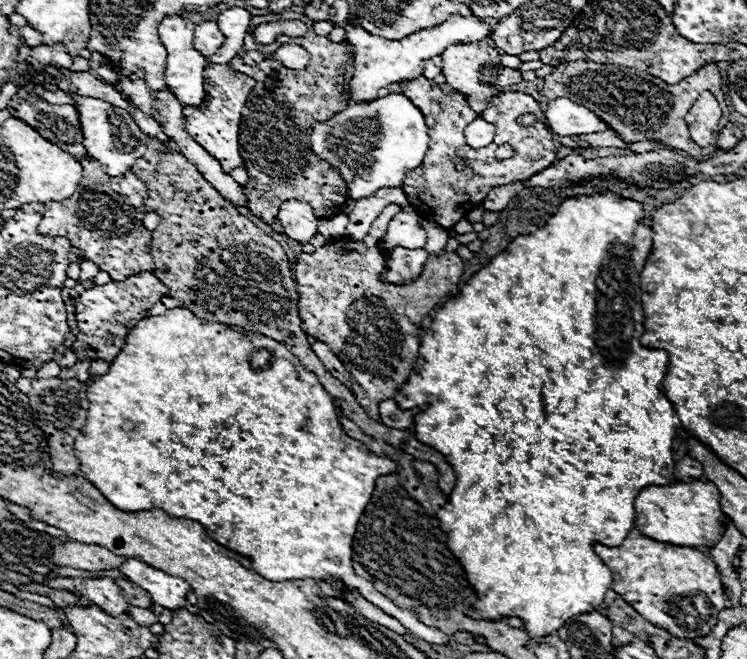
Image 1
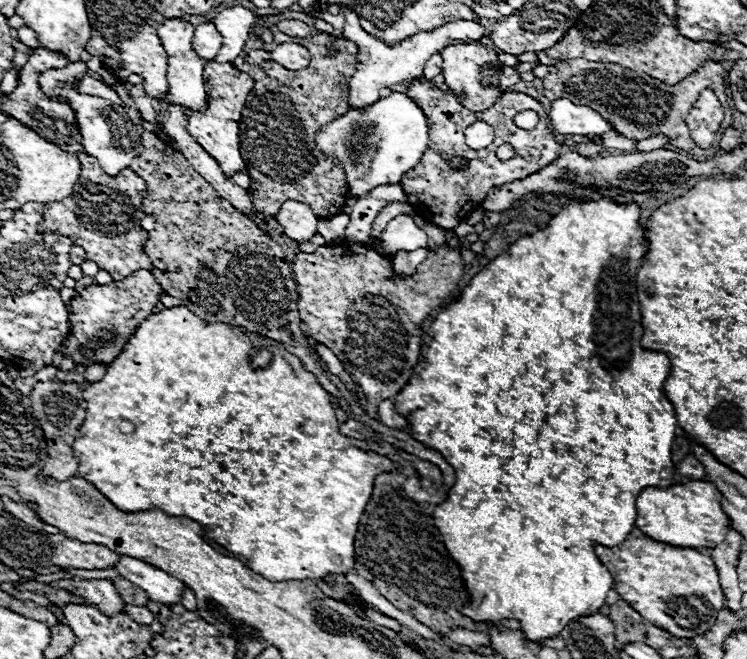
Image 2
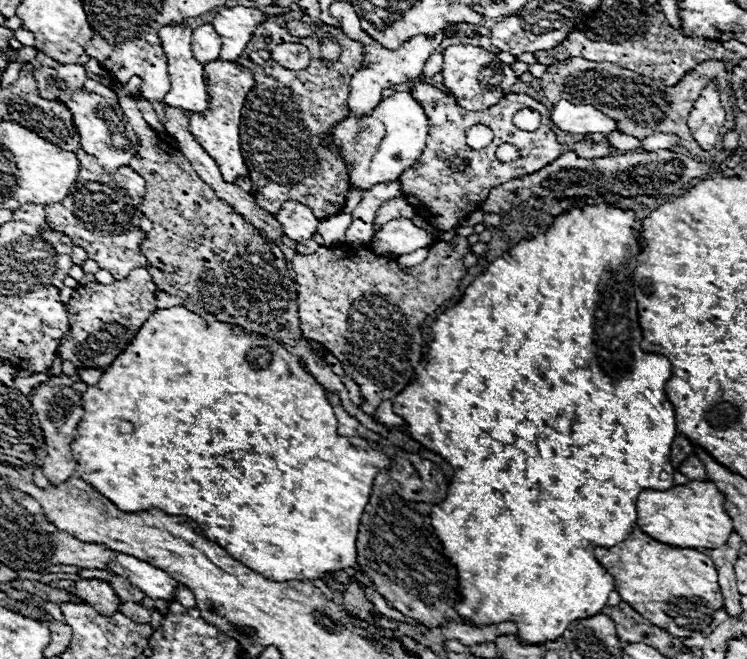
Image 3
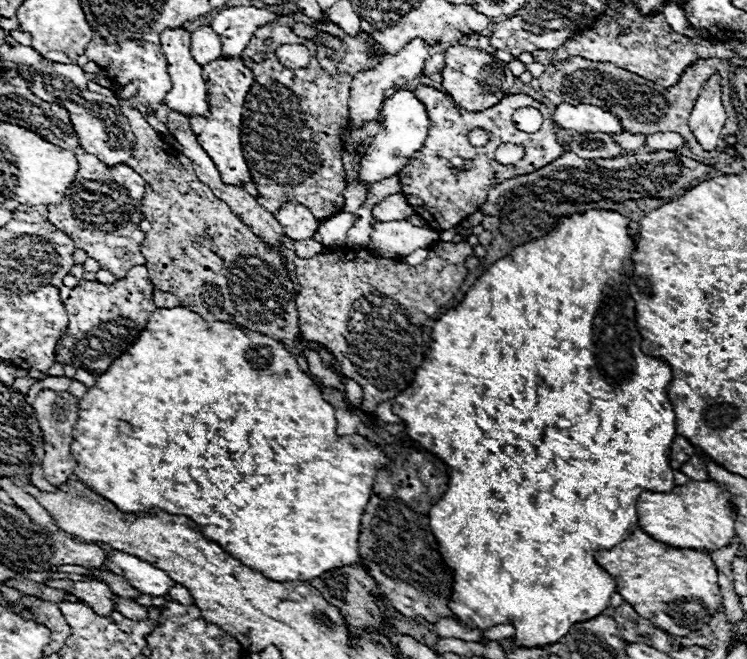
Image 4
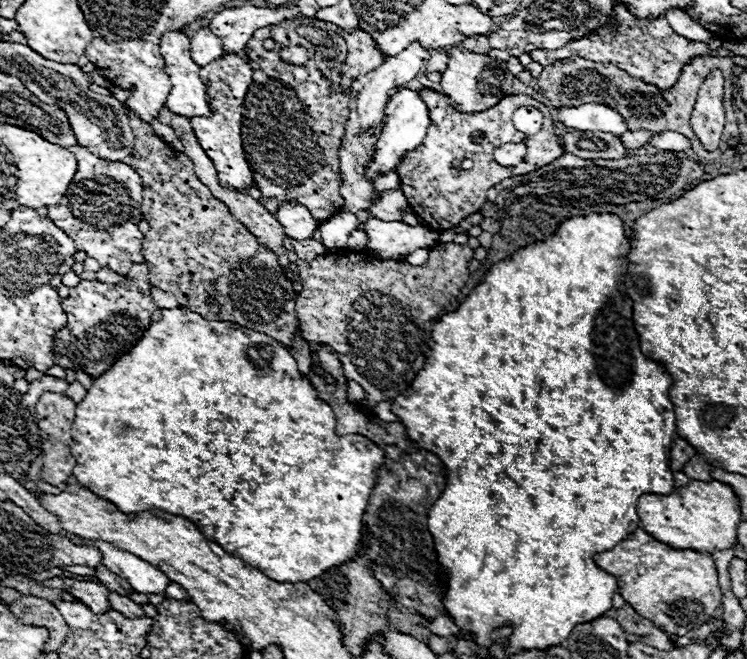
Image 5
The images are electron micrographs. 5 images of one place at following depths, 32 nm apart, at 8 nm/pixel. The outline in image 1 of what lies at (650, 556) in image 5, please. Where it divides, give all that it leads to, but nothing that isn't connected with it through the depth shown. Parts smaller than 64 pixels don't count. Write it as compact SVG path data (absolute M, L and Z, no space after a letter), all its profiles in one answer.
M634 528L620 546L608 548L604 544L596 544L594 552L612 572L612 590L620 594L628 604L632 604L638 614L644 614L648 622L668 630L670 634L676 634L676 638L694 640L698 636L706 636L716 626L718 612L728 606L726 604L728 596L720 582L720 574L714 560L696 548L656 542L652 538L646 538L640 530Z

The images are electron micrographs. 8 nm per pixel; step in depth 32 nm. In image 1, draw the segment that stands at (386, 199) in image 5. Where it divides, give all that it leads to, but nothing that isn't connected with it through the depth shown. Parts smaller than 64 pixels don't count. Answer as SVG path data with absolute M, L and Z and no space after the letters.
M388 204L380 216L374 220L366 240L352 242L348 238L340 238L334 242L328 242L326 246L318 248L312 254L300 254L296 258L294 266L294 280L298 284L298 310L300 310L300 320L304 326L304 332L308 336L314 336L316 340L324 342L330 346L330 350L342 360L344 368L352 374L352 392L356 396L356 402L366 410L366 414L374 420L380 422L378 414L378 404L386 398L392 398L410 378L412 368L418 360L418 350L420 350L420 322L442 302L446 300L458 286L464 262L456 252L446 252L442 250L440 254L430 254L428 262L424 262L424 270L420 278L408 282L408 284L388 284L380 282L380 274L386 268L386 258L378 250L378 240L386 232L388 222L392 216L398 214L404 206L398 204Z

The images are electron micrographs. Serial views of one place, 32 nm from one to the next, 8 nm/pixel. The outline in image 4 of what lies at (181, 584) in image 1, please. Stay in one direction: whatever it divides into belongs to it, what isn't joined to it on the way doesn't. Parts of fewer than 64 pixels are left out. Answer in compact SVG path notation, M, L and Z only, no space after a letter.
M100 542L98 546L104 552L108 552L108 558L106 558L108 570L118 576L124 576L132 584L132 588L148 596L168 596L168 588L174 584L174 580L170 580L168 574L164 574L162 570L154 568L152 564L136 556L124 554L120 550L112 550L104 542Z

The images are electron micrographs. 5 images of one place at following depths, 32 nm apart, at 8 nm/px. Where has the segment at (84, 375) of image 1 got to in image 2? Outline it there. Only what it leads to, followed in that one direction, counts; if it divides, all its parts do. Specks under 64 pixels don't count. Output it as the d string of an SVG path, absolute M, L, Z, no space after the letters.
M76 366L72 372L58 372L56 378L62 380L62 382L78 382L78 384L82 384L82 382L86 382L84 380L84 370L86 370L86 366Z

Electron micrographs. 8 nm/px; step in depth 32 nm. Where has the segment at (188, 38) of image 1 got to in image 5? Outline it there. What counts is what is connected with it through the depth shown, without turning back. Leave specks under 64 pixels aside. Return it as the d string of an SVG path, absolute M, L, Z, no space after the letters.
M166 32L162 36L160 54L164 58L164 72L170 76L172 90L166 100L166 108L172 114L184 114L186 118L194 118L196 114L212 114L210 104L206 102L206 86L200 80L200 66L190 58L190 40L184 32Z

